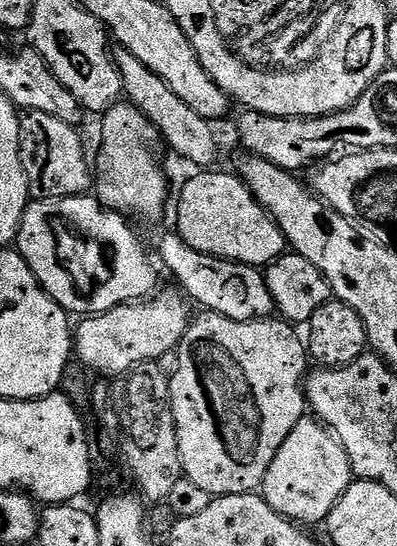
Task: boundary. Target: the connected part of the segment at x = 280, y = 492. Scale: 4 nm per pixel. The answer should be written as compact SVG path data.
M305 415L289 431L281 451L269 463L269 471L261 486L261 496L282 517L296 523L303 521L326 522L331 509L351 486L353 474L349 455L335 434L314 416Z

